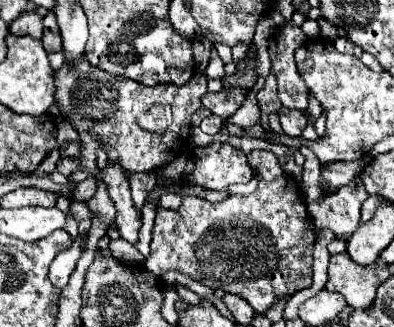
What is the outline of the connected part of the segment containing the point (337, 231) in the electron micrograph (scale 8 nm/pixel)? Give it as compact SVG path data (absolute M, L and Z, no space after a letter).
M356 177L348 185L340 187L332 197L322 197L308 203L308 213L314 227L328 229L336 237L350 237L360 225L360 205L368 199L362 179Z

